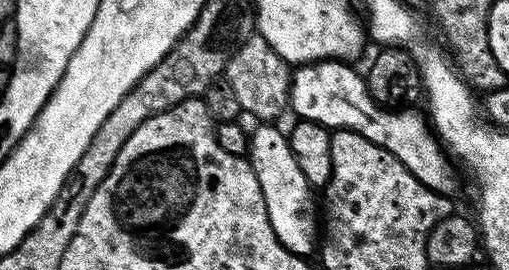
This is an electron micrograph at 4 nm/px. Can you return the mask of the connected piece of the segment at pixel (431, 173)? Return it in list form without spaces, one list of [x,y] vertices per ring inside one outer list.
[[[330,59],[328,61],[314,61],[308,65],[294,68],[289,83],[288,108],[294,109],[298,113],[296,116],[302,121],[314,121],[330,131],[350,129],[363,135],[363,139],[371,139],[371,143],[391,151],[395,155],[395,159],[399,159],[399,163],[403,163],[403,167],[407,167],[407,171],[411,171],[411,175],[415,175],[415,179],[423,182],[428,189],[433,189],[442,195],[448,194],[450,192],[448,189],[453,185],[453,169],[449,166],[450,158],[445,153],[446,158],[441,154],[443,145],[435,136],[430,122],[424,116],[421,118],[413,109],[401,109],[396,113],[393,110],[396,108],[382,107],[369,94],[366,78],[362,74],[360,77],[352,69],[353,67],[352,64]]]

